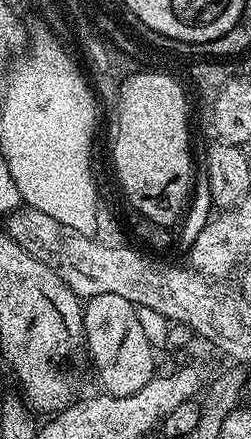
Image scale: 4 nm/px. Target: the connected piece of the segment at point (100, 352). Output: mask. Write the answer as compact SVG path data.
M98 294L87 297L84 310L84 342L86 352L92 355L92 364L96 367L96 376L105 393L110 396L129 396L152 377L157 375L154 349L146 342L146 333L138 322L136 305L126 302L119 294Z

